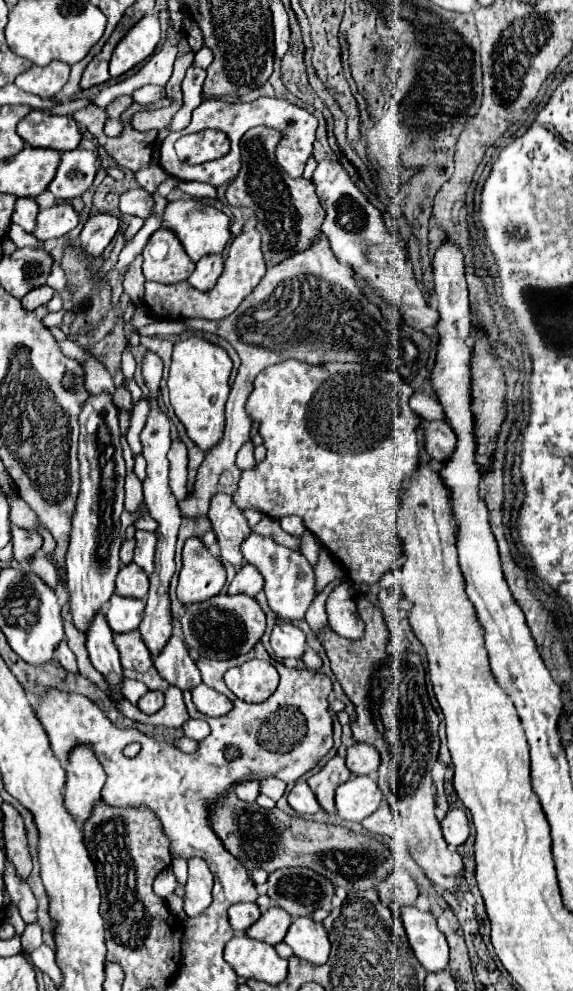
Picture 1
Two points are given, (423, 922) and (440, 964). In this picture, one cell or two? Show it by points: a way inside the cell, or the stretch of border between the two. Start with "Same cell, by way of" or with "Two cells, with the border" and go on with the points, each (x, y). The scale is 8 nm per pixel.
Same cell, by way of (431, 943)

